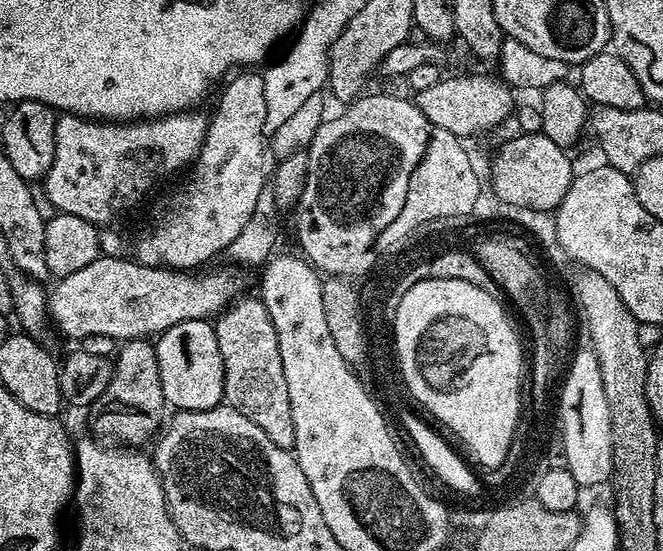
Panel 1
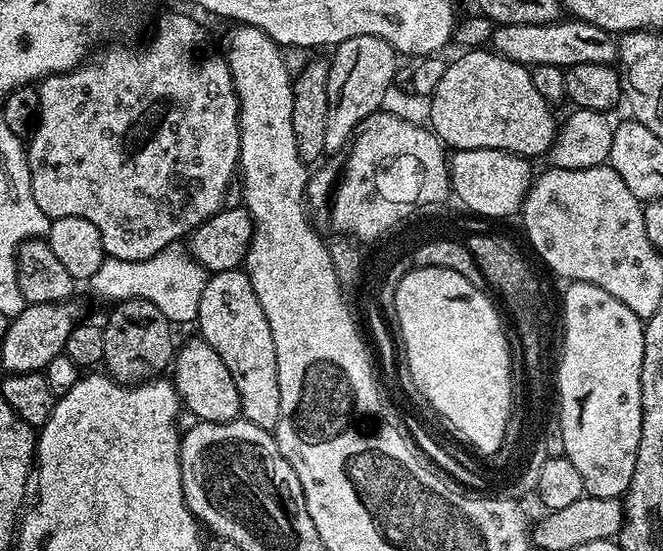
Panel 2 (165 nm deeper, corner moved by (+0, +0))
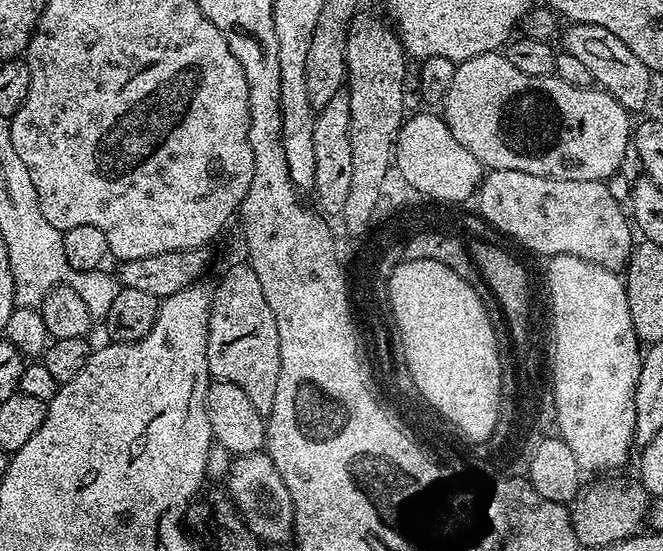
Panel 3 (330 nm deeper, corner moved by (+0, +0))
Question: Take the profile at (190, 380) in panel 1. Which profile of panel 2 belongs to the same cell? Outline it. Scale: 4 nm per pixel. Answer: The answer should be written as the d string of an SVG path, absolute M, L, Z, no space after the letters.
M202 338L188 340L179 345L174 356L174 383L180 396L180 403L196 415L200 422L230 422L240 416L240 399L238 386L234 386L234 378L230 378L230 370L226 370L226 362L218 358L218 350L210 346Z

